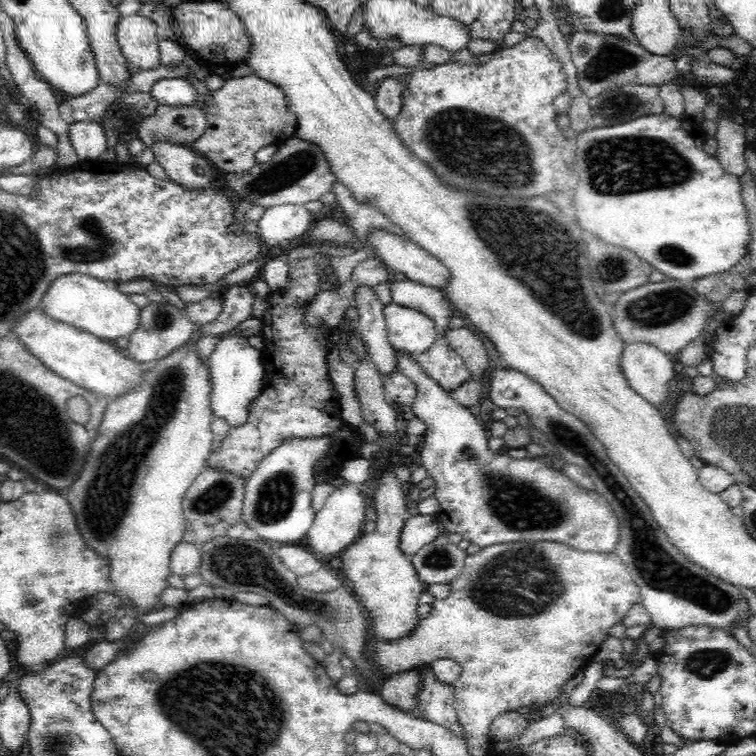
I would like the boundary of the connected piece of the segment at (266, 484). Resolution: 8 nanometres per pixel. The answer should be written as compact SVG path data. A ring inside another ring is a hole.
M292 438L280 443L257 465L257 470L246 479L242 521L258 534L260 540L296 542L307 534L315 514L312 511L315 467L331 448L331 440L322 438Z

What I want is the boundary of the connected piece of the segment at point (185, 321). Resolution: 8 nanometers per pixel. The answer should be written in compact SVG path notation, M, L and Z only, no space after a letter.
M150 301L139 309L138 326L129 336L129 345L127 346L128 352L130 352L129 357L137 363L152 364L158 359L172 354L176 348L180 348L182 344L189 341L190 336L194 334L194 327L185 313L169 301L163 305Z

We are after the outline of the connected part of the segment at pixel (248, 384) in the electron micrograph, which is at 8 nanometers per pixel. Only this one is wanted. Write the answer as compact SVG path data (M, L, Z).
M230 335L218 340L214 352L207 360L211 382L211 409L213 414L224 418L230 426L240 426L248 420L248 406L260 394L264 382L264 365L261 349L250 345L248 338Z

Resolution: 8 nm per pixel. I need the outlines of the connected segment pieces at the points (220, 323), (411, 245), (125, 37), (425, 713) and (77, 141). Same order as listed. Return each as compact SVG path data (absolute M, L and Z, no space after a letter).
M251 281L232 285L222 296L223 307L214 322L199 328L201 336L217 336L228 333L243 320L253 318L255 294L251 290Z
M382 227L368 233L366 240L392 273L402 272L414 282L445 290L448 269L419 245Z
M140 15L119 16L116 30L118 46L128 63L140 70L160 66L157 27L151 17Z
M424 662L412 671L418 671L422 675L422 688L416 696L416 708L414 718L427 720L433 724L444 726L452 731L456 737L463 739L463 730L460 726L455 711L455 687L452 684L438 682L431 673L429 663Z
M95 122L69 124L68 140L80 161L96 161L107 149L105 130Z

